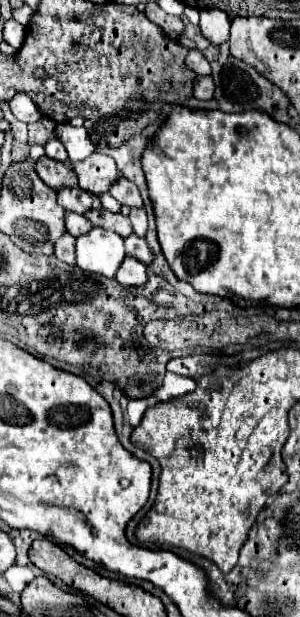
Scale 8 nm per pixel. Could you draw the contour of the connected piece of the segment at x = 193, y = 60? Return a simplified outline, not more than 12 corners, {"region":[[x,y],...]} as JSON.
{"region":[[190,50],[186,66],[196,74],[210,74],[210,64],[200,50]]}

